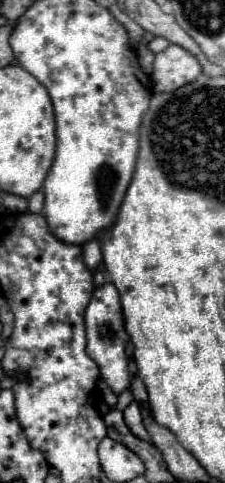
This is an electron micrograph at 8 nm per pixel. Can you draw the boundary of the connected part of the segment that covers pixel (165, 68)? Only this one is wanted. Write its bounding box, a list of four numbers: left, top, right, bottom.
[152,45,202,93]

